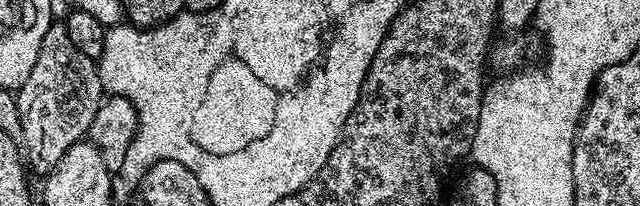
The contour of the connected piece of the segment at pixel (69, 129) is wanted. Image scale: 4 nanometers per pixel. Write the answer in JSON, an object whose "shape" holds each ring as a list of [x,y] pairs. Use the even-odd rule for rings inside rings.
{"shape":[[[51,21],[48,32],[44,32],[40,56],[36,56],[36,68],[32,68],[32,76],[28,76],[16,94],[20,135],[26,141],[31,164],[41,172],[53,170],[72,144],[89,135],[103,97],[95,59],[84,56],[84,52],[72,44],[65,21]]]}

